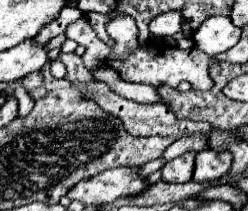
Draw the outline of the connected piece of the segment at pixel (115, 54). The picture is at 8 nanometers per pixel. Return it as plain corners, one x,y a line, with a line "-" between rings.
82,16
80,20
76,20
74,24
68,26
66,30
66,38
70,40
76,40
80,46
86,48
82,60
86,64
88,70
94,70
98,66
108,66
108,68
114,68
120,72
120,78
122,80
128,80
128,82
142,82
142,84
152,84
152,86
158,86
158,84
166,84
166,86
172,86
176,88
180,82
188,80
192,84
194,90
208,90
208,82
212,84
210,76
208,76
208,66
212,62
212,58
204,56
204,52
200,52
198,48
190,48
190,50
180,50
180,48
172,48
172,46
166,46
166,44
160,44
160,42
148,42
146,46
138,46
136,42
136,22
132,16
114,16
108,20
106,24
106,30
110,36
114,36
114,46
106,46
98,36
96,32
92,30
92,26
88,24
88,20

